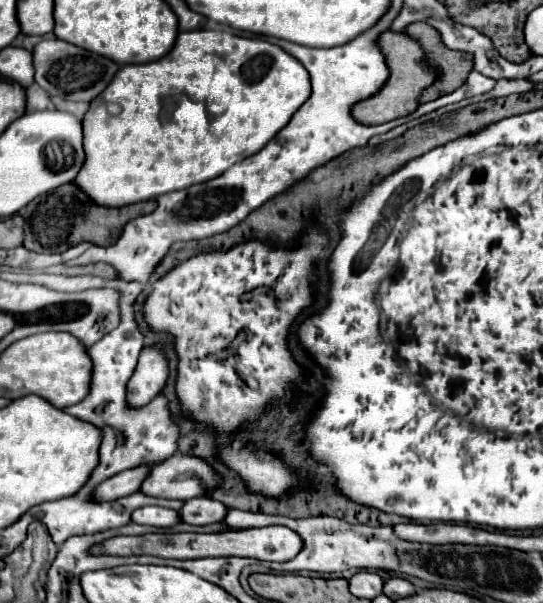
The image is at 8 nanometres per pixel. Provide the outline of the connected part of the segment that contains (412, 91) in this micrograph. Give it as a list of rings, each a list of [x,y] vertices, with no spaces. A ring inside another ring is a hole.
[[[384,31],[384,33],[380,33],[378,39],[380,39],[378,47],[386,59],[390,75],[378,93],[370,95],[368,99],[358,101],[352,107],[352,117],[364,125],[380,125],[380,123],[392,121],[396,117],[410,115],[418,107],[418,95],[422,93],[422,89],[426,89],[438,77],[438,71],[426,63],[424,51],[408,35]]]

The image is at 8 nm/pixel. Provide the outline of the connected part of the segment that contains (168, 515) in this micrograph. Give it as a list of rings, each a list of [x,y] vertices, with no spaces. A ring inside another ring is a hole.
[[[142,507],[132,513],[132,521],[138,525],[152,525],[152,527],[170,527],[180,523],[178,513],[164,507]]]

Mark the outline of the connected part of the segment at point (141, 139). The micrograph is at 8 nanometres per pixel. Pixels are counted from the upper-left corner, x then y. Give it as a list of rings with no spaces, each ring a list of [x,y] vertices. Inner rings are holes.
[[[184,31],[184,33],[178,35],[176,45],[174,45],[174,49],[168,55],[164,55],[162,59],[156,59],[152,63],[144,63],[144,65],[124,65],[114,75],[110,87],[106,87],[106,91],[102,91],[102,95],[92,99],[88,111],[82,117],[86,159],[84,159],[82,169],[76,175],[74,183],[96,205],[102,205],[102,207],[124,207],[124,205],[132,205],[132,203],[154,199],[154,197],[170,193],[170,191],[180,191],[180,189],[186,189],[190,185],[198,185],[198,183],[210,181],[210,179],[222,175],[236,161],[254,155],[254,151],[260,151],[290,121],[290,117],[298,111],[298,107],[310,97],[310,81],[308,79],[310,79],[308,71],[296,59],[292,59],[286,51],[282,51],[278,45],[272,45],[268,41],[236,37],[236,35],[224,33],[224,31]],[[164,103],[178,103],[168,119],[164,119]]]

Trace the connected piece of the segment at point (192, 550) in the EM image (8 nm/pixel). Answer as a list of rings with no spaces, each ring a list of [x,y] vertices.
[[[264,527],[222,533],[146,533],[140,537],[112,537],[90,549],[90,555],[154,555],[164,559],[200,559],[200,557],[252,557],[262,561],[288,561],[302,549],[302,541],[288,527]]]

